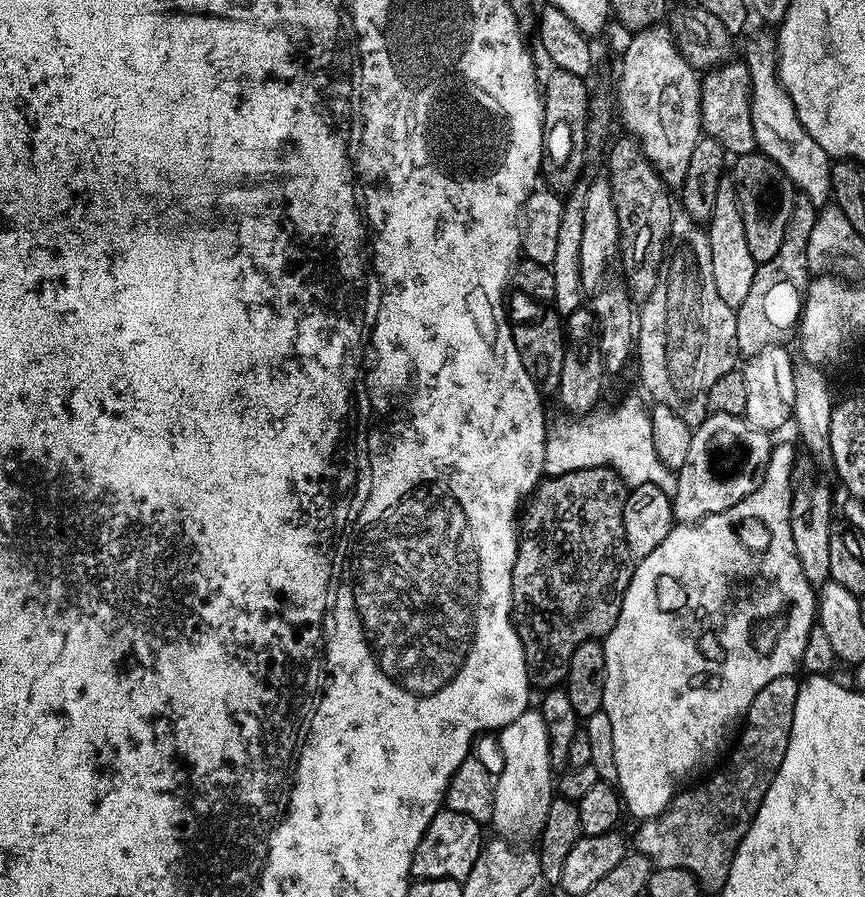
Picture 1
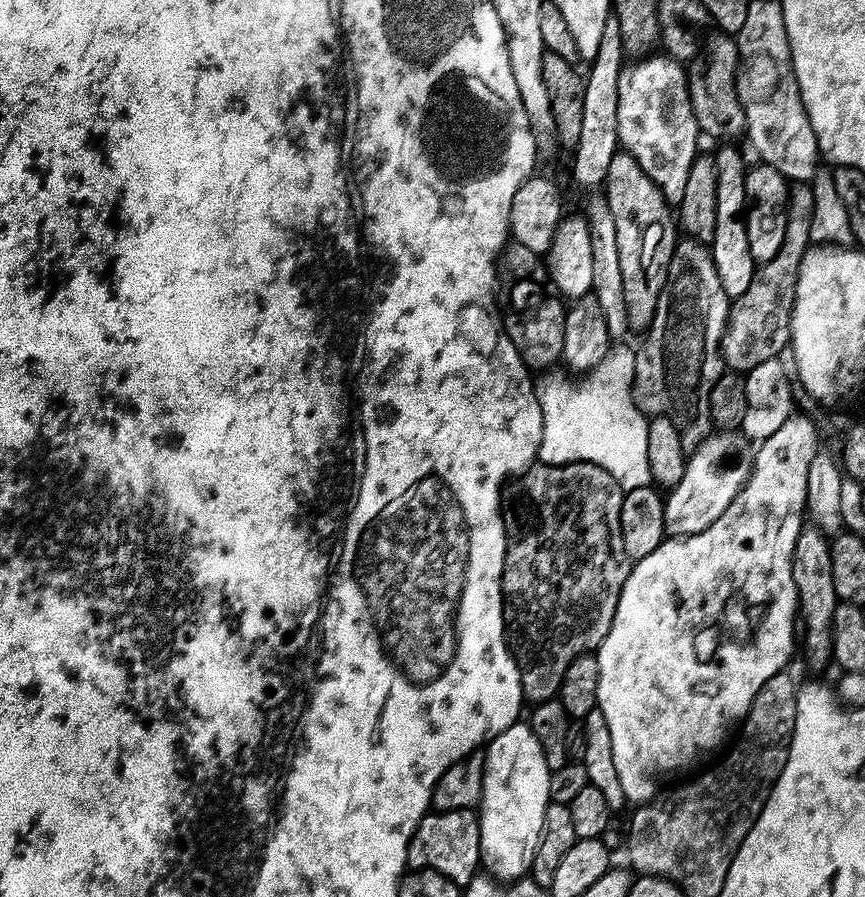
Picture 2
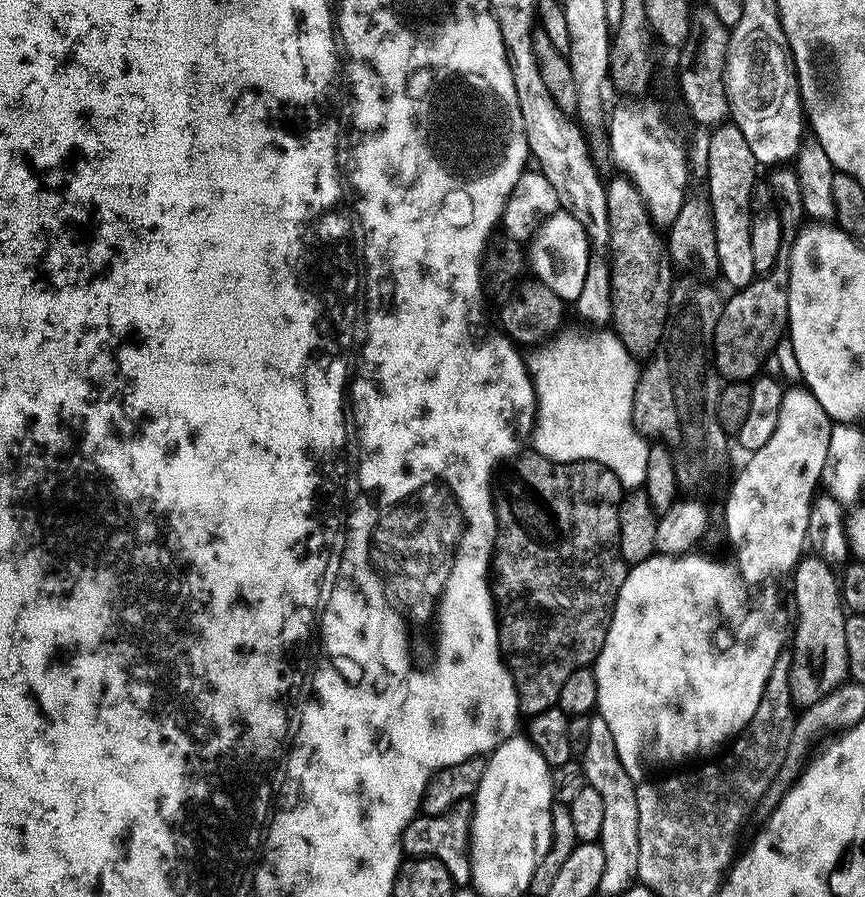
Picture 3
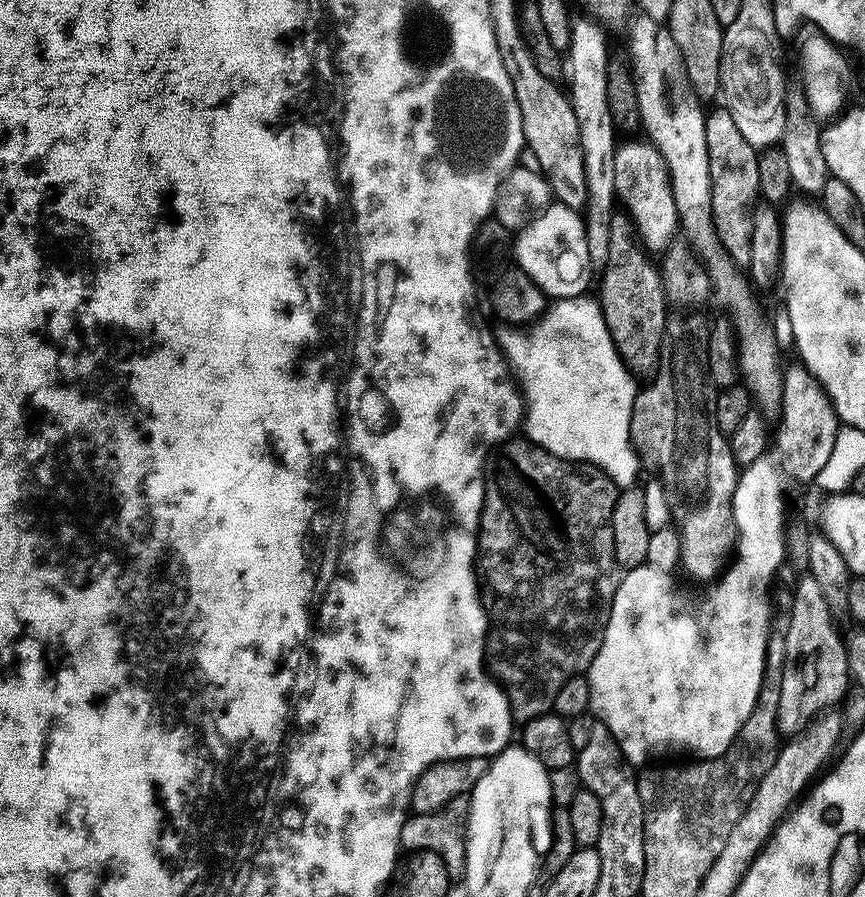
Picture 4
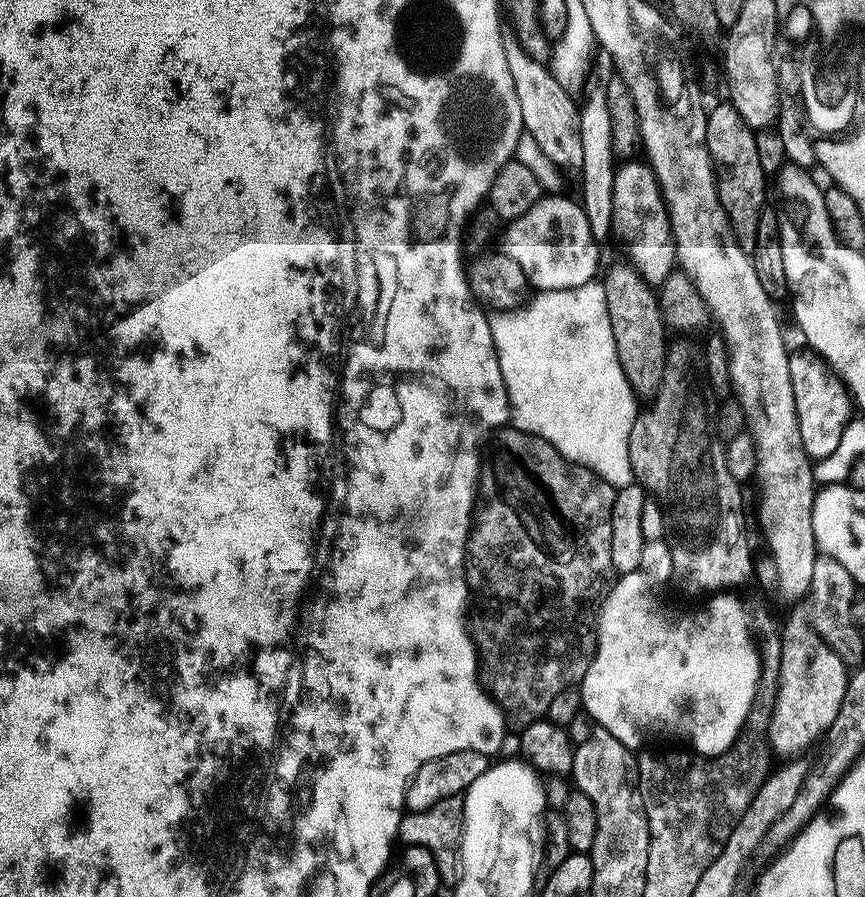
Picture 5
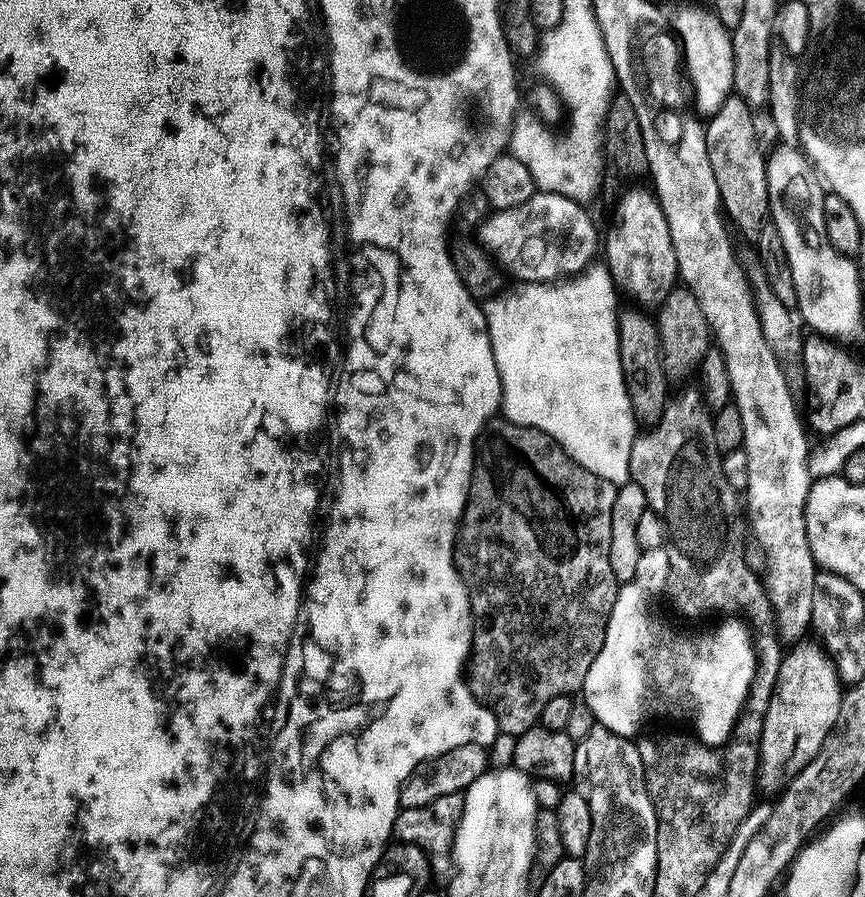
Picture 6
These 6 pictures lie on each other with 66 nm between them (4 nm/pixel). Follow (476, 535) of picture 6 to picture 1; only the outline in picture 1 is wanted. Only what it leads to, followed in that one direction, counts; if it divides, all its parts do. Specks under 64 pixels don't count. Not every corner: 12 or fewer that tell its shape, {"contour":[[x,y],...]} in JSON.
{"contour":[[612,468],[541,479],[518,520],[512,622],[563,685],[618,622],[634,561]]}

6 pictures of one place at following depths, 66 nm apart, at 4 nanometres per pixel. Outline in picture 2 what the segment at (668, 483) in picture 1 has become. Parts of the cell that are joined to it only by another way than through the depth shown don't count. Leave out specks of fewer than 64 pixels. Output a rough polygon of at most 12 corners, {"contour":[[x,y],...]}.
{"contour":[[613,347],[575,384],[539,381],[539,463],[653,483],[636,354]]}

